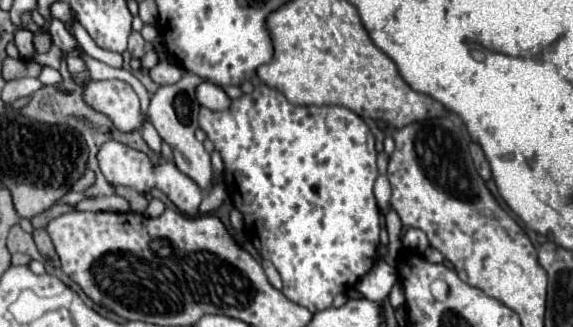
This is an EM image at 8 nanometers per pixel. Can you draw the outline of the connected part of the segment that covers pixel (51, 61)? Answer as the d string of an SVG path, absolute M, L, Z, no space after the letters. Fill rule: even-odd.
M51 45L49 53L45 53L45 55L37 53L37 57L35 57L33 61L43 63L43 65L49 65L49 67L53 67L53 69L59 69L61 63L63 63L63 55L61 55L61 49L59 49L57 45Z

